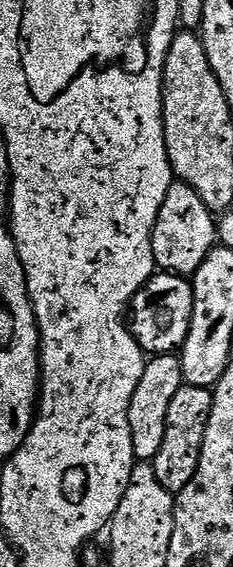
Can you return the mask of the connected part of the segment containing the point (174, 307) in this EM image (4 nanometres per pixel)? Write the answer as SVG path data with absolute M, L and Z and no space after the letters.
M158 271L131 298L131 331L142 352L150 357L176 353L191 326L193 285L186 277Z

